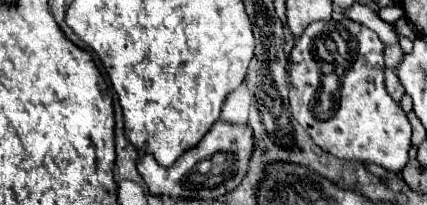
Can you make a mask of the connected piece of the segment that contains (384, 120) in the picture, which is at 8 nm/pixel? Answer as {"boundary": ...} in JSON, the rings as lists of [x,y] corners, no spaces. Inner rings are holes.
{"boundary":[[[329,20],[329,22],[321,22],[321,24],[311,24],[301,38],[297,38],[295,42],[295,48],[291,52],[291,64],[289,64],[289,78],[291,78],[291,90],[289,90],[289,100],[291,100],[291,112],[293,116],[299,120],[299,124],[309,132],[309,136],[313,138],[313,142],[317,146],[321,146],[325,152],[337,156],[337,158],[343,158],[343,160],[357,160],[357,162],[371,162],[371,164],[379,164],[383,166],[387,172],[393,172],[393,174],[399,174],[407,160],[409,160],[409,148],[411,148],[411,124],[405,116],[405,112],[401,110],[401,106],[387,94],[385,90],[385,82],[383,82],[383,70],[385,70],[385,62],[383,62],[383,42],[379,40],[379,36],[375,32],[371,32],[369,28],[365,28],[363,24],[357,24],[353,20]],[[327,74],[333,74],[335,76],[335,84],[333,88],[323,88],[323,76]]]}

